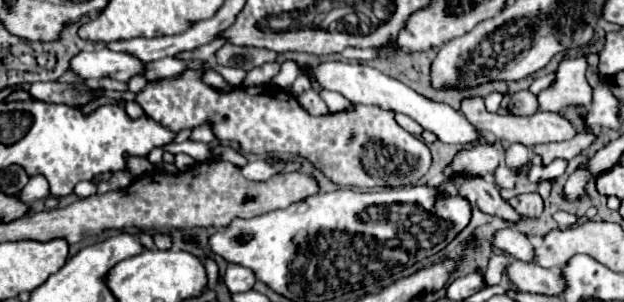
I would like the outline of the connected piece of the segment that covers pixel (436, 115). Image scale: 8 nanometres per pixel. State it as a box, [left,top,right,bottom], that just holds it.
[313,62,483,146]

